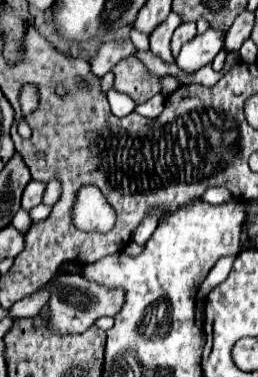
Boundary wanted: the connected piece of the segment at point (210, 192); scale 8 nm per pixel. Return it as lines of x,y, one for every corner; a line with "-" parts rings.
210,187
210,189
204,191
204,197
202,197
202,199
208,201
208,203
224,203
224,201
232,199
232,195
230,195
230,191
224,189
224,187

